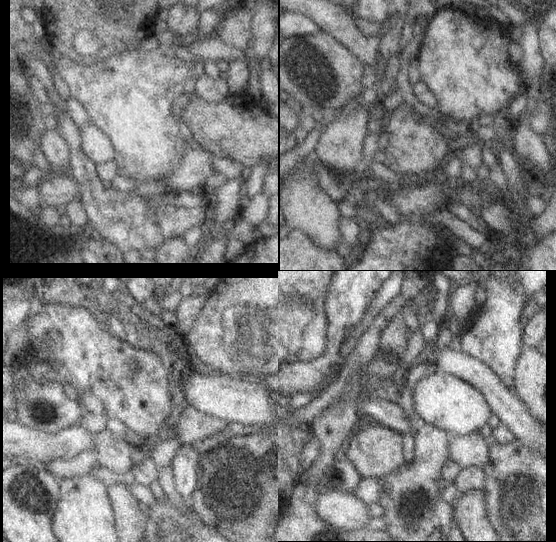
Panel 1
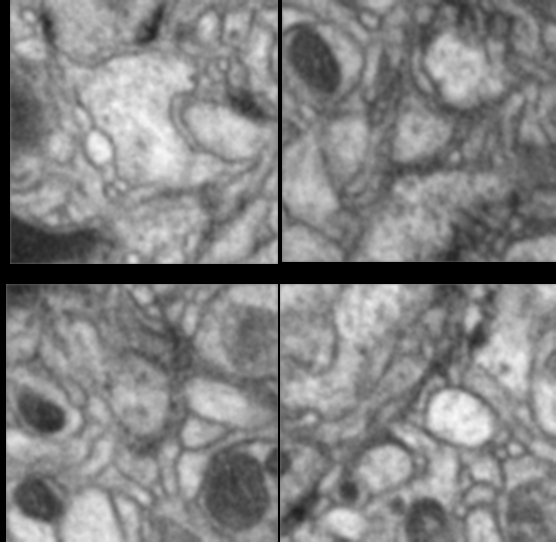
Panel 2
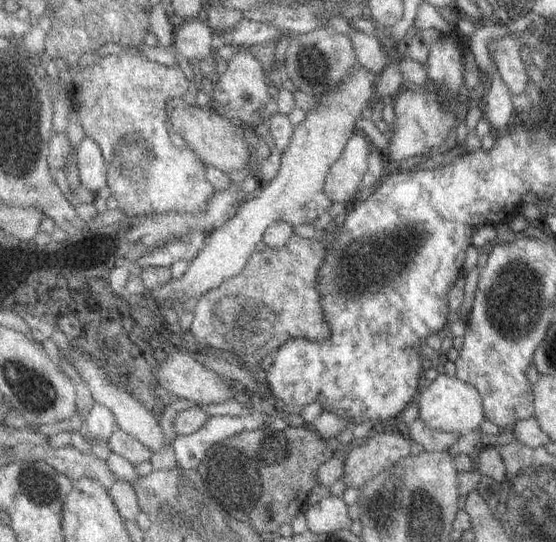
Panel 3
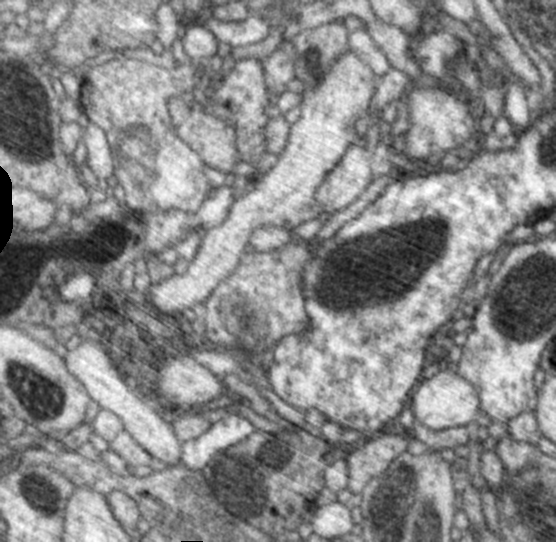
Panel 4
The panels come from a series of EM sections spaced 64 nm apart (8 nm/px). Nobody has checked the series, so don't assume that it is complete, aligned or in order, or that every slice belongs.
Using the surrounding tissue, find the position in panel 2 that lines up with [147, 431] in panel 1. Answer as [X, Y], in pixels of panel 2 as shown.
[150, 437]

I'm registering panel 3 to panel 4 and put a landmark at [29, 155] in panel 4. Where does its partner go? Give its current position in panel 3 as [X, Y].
[16, 171]

